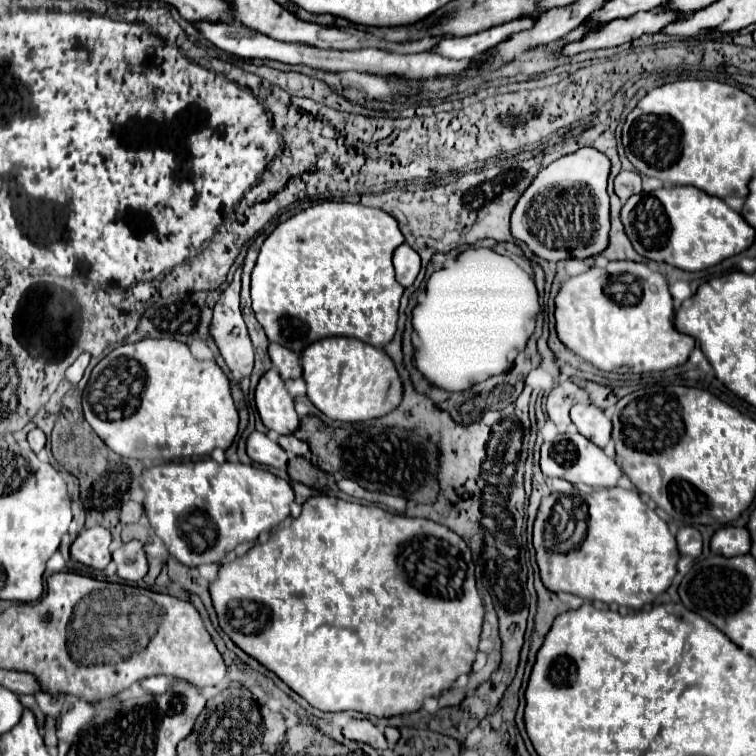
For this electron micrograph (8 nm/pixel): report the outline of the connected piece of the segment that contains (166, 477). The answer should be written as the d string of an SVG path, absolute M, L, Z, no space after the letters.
M213 459L197 462L167 462L145 469L143 489L147 493L143 505L151 521L151 527L163 539L169 553L187 567L199 567L203 563L217 563L229 551L233 551L239 543L255 541L259 533L271 531L283 519L287 519L291 515L289 505L295 501L295 493L285 479L275 477L273 473L253 467L253 465L229 463L229 461L219 465Z

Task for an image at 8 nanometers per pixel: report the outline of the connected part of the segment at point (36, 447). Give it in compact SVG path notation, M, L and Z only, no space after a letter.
M37 427L29 431L27 439L29 439L29 445L31 445L31 449L33 449L35 453L39 453L39 451L45 447L45 433L43 433L41 429L37 429Z

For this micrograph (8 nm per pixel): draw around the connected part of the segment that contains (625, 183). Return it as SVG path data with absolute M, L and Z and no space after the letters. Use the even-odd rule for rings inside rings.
M621 171L615 179L615 193L621 199L629 199L635 193L641 193L641 177L635 171Z

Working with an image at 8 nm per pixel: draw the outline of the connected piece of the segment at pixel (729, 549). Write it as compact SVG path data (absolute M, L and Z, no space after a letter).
M721 527L713 539L711 539L711 551L715 555L725 555L725 557L737 557L745 555L751 549L751 535L745 527Z

